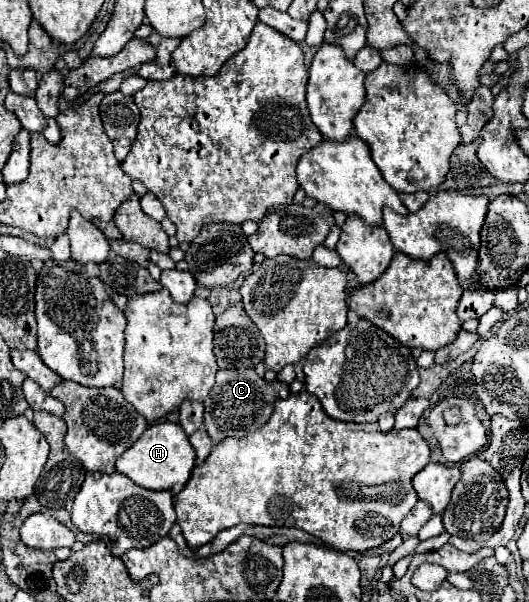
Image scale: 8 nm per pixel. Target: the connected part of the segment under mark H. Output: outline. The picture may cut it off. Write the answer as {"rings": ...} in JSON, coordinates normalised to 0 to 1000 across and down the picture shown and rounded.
{"rings":[[[304,699],[304,703],[289,703],[285,709],[278,709],[278,716],[251,736],[251,743],[244,743],[225,762],[221,762],[221,782],[240,789],[255,806],[285,812],[285,816],[316,816],[335,809],[346,809],[357,799],[361,779],[369,776],[369,749],[346,716],[346,709],[338,709],[338,703],[319,703],[319,699]]]}

